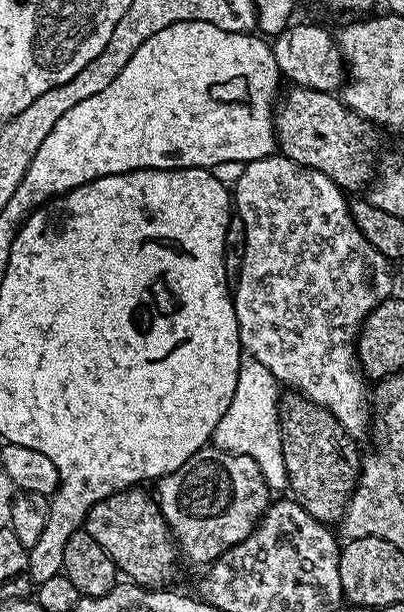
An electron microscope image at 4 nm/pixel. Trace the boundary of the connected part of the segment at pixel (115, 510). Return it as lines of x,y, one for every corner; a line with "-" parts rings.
131,488
119,494
108,496
90,507
86,513
84,529
104,552
114,561
114,565
136,586
162,588
174,574
174,565
180,562
180,551
170,533
170,526
164,520
153,493
145,494
145,489

